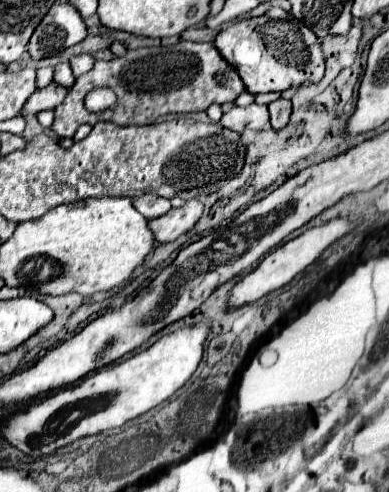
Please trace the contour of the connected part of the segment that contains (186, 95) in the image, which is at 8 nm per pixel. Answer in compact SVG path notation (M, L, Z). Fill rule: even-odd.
M179 41L169 47L135 49L111 61L95 61L93 69L81 75L69 89L65 101L55 107L55 123L51 129L57 137L73 137L81 125L95 125L97 121L111 121L115 125L149 125L167 113L205 111L213 103L235 103L243 91L245 85L237 75L237 69L221 57L213 43ZM103 85L113 87L117 93L117 107L103 113L89 113L83 105L85 93Z

